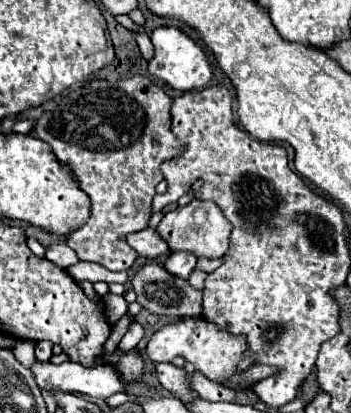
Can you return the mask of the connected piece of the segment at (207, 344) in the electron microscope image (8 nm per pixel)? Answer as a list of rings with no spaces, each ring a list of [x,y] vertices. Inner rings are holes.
[[[184,318],[184,322],[168,324],[154,332],[146,346],[146,356],[152,362],[170,362],[176,356],[184,356],[188,362],[194,364],[198,372],[202,372],[204,376],[218,384],[226,384],[226,380],[232,374],[250,368],[250,364],[246,364],[246,360],[242,358],[244,348],[246,348],[244,336],[230,336],[226,330],[206,322],[204,318]]]

